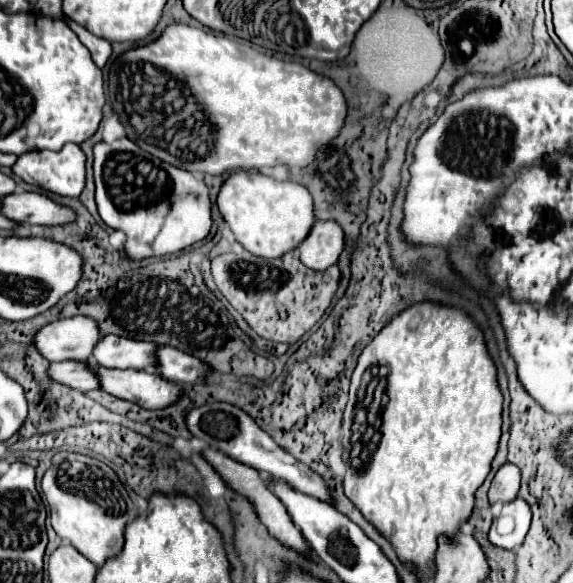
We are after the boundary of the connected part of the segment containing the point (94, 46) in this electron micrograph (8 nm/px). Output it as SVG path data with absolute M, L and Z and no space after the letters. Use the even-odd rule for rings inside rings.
M62 17L62 19L64 19L64 23L78 35L78 39L88 47L88 51L90 51L90 55L92 55L92 61L94 61L98 67L104 67L104 63L108 61L108 57L110 57L110 53L112 53L110 43L108 43L106 39L102 39L102 37L92 35L90 31L86 31L82 25L74 23L72 19L68 19L68 17Z

